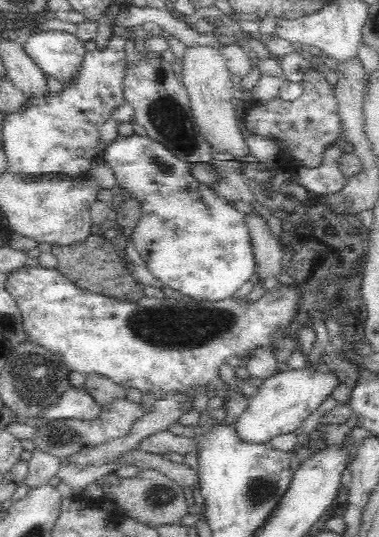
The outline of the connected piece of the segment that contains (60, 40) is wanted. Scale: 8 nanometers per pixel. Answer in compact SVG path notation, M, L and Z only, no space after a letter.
M41 31L33 33L21 42L26 54L34 60L34 63L42 69L46 76L54 77L64 87L71 86L80 79L87 51L84 42L76 35L66 33L66 31Z

